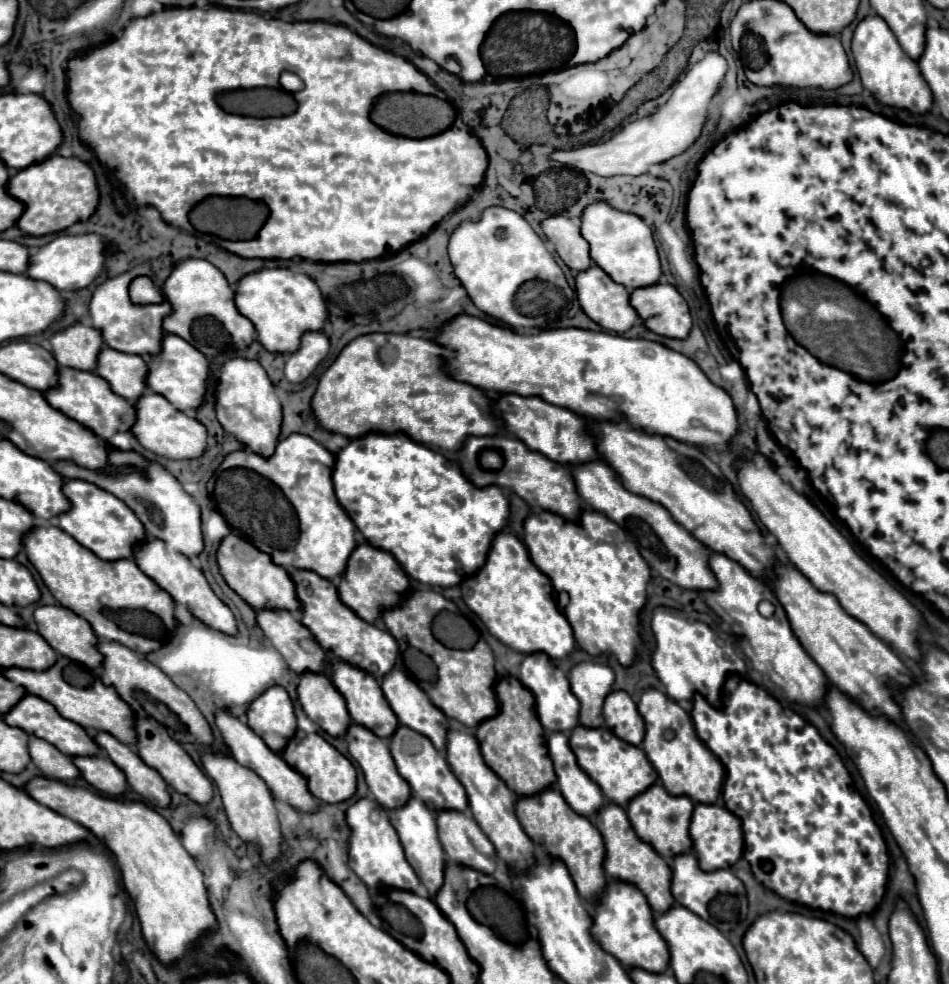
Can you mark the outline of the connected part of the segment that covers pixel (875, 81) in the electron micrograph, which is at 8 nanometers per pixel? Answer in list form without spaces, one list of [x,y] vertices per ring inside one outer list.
[[[866,16],[856,26],[852,36],[852,56],[862,86],[868,88],[878,102],[906,108],[914,114],[926,114],[930,110],[932,92],[928,92],[928,84],[924,84],[924,78],[920,76],[920,68],[916,68],[916,62],[900,48],[896,36],[880,16]]]

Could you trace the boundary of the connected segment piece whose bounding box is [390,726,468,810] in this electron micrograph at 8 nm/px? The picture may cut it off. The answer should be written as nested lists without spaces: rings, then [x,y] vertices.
[[[398,726],[390,738],[390,752],[398,766],[398,774],[410,784],[412,794],[420,798],[428,808],[432,810],[466,810],[468,808],[464,786],[452,774],[444,754],[440,756],[440,752],[434,748],[434,744],[426,736],[414,732],[412,728]]]

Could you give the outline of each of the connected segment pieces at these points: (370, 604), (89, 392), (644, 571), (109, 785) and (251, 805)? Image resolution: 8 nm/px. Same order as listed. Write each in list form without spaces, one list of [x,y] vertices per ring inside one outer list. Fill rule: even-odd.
[[[358,544],[348,558],[346,570],[338,584],[338,596],[348,608],[352,608],[362,620],[376,622],[384,608],[392,608],[400,602],[402,596],[382,596],[382,594],[404,594],[410,588],[410,580],[402,566],[390,552],[374,548],[370,544]],[[372,586],[372,588],[370,588]]]
[[[58,368],[58,382],[56,386],[48,388],[44,392],[44,398],[52,408],[66,414],[70,420],[82,424],[90,432],[94,432],[98,438],[108,440],[116,432],[128,432],[134,424],[134,406],[126,402],[124,398],[116,396],[106,380],[96,376],[94,372],[80,372],[74,368]]]
[[[584,510],[578,522],[568,522],[552,512],[530,514],[524,520],[524,544],[530,552],[530,560],[540,572],[544,572],[558,594],[568,594],[564,616],[568,618],[576,642],[592,656],[614,654],[622,666],[630,666],[634,660],[634,648],[640,642],[638,614],[646,604],[646,584],[650,580],[650,566],[640,556],[638,548],[628,540],[626,532],[602,512]]]
[[[102,754],[100,756],[74,756],[72,762],[82,772],[84,780],[92,784],[96,790],[110,796],[118,796],[124,792],[126,788],[124,772],[120,772],[120,768],[116,768],[116,764],[112,764],[112,760],[108,760],[106,756]]]
[[[202,752],[200,760],[202,760],[202,766],[204,766],[206,774],[216,782],[216,786],[220,790],[222,804],[224,804],[224,810],[228,814],[228,820],[230,820],[234,832],[244,842],[256,844],[260,848],[262,860],[266,864],[276,860],[278,854],[280,854],[282,834],[280,834],[280,824],[278,824],[278,818],[276,818],[274,798],[270,794],[270,788],[264,784],[264,780],[260,780],[260,776],[256,776],[256,772],[252,772],[250,768],[244,768],[242,764],[236,764],[236,760],[232,756],[226,756],[226,754]]]

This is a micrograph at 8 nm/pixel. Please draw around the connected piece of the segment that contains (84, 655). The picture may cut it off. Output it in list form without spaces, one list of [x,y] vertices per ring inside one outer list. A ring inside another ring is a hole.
[[[38,606],[34,610],[38,634],[62,656],[88,668],[100,668],[102,656],[96,650],[92,626],[62,606]]]

